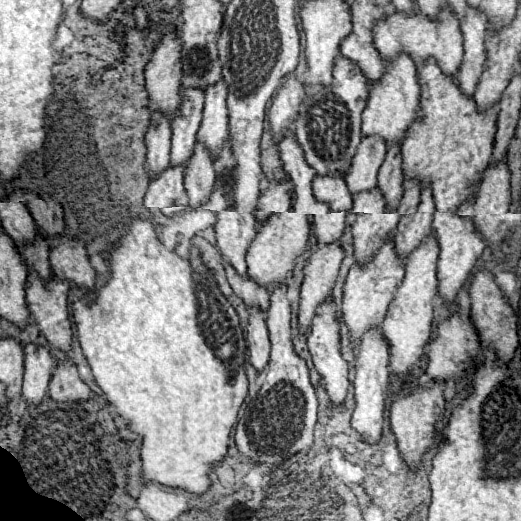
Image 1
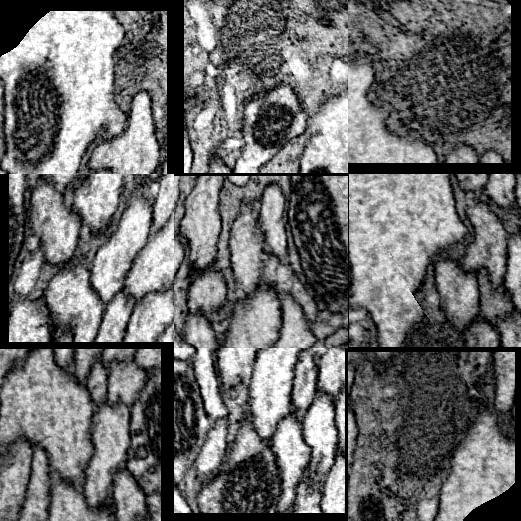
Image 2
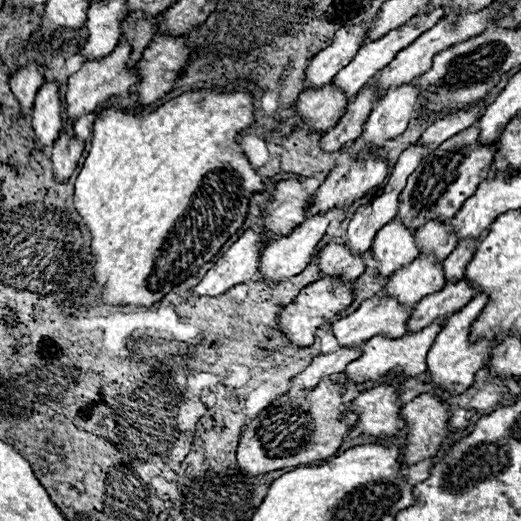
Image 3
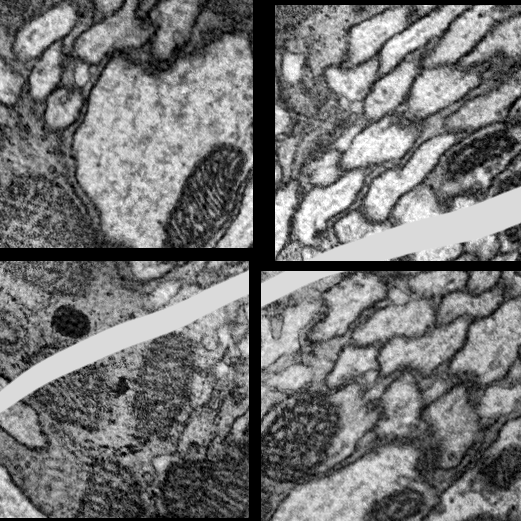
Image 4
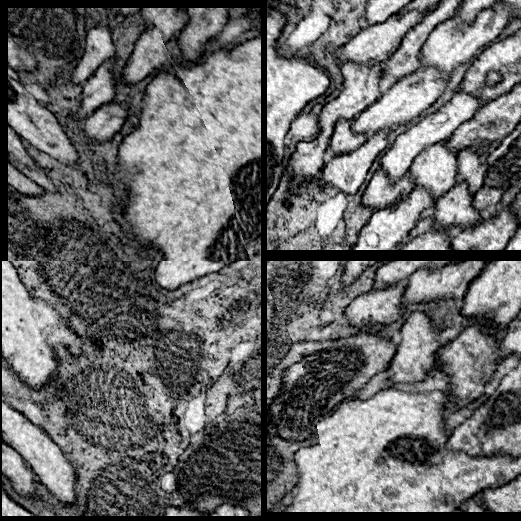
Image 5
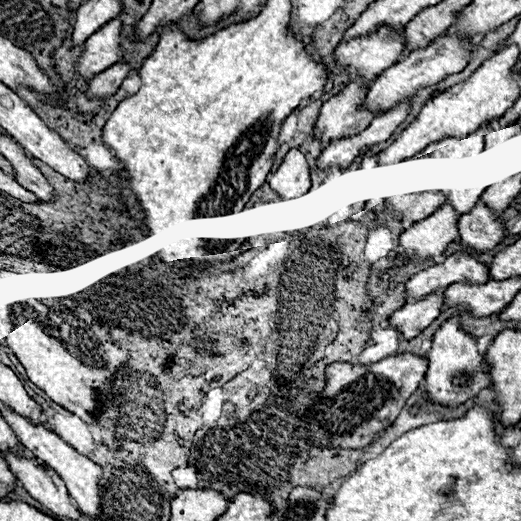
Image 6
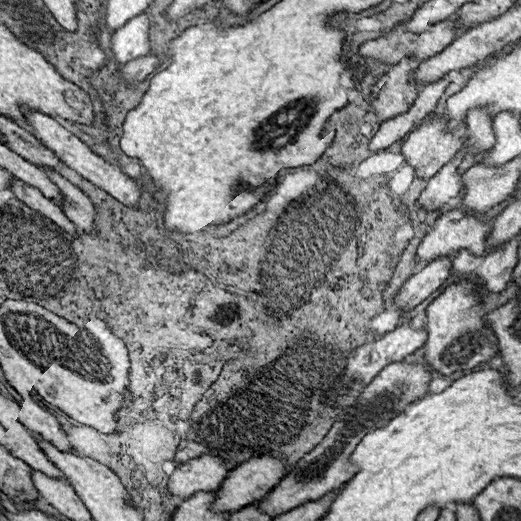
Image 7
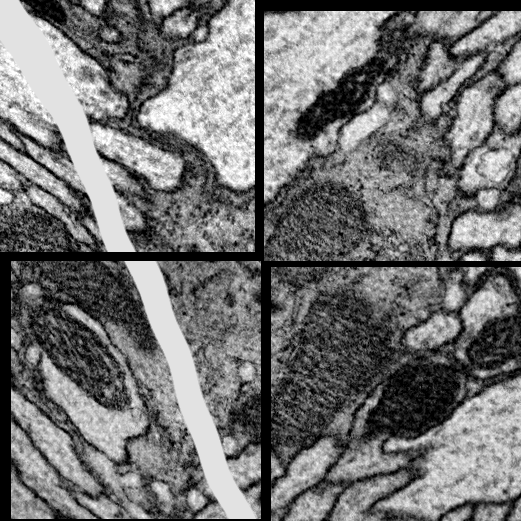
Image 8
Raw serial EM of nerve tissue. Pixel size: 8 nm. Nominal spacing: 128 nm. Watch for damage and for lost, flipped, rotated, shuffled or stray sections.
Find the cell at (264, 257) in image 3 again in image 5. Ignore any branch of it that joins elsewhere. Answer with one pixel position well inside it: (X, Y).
(348, 173)

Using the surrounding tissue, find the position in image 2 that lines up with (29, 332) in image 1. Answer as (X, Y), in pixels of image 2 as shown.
(505, 193)

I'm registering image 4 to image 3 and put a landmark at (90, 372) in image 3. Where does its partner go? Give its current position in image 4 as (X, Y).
(89, 382)

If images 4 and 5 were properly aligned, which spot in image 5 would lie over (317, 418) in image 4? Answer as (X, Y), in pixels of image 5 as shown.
(312, 373)

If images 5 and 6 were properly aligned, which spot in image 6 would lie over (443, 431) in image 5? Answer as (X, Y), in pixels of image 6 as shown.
(471, 472)

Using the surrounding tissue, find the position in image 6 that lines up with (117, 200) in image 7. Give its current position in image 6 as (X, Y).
(109, 198)

